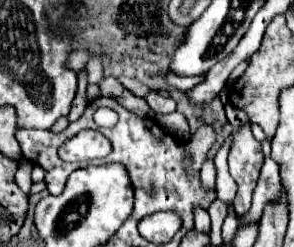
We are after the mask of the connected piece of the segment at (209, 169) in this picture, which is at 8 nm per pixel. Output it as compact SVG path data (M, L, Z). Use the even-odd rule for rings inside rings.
M206 161L202 165L200 181L202 181L202 187L206 187L206 191L212 191L216 187L216 167L212 161Z

